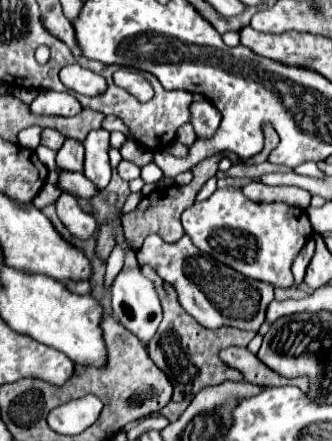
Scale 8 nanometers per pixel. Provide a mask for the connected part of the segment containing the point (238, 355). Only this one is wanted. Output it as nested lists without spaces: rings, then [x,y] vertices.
[[[228,347],[220,351],[220,361],[224,361],[228,367],[238,369],[248,383],[264,385],[264,387],[276,387],[276,385],[296,385],[302,391],[308,391],[308,379],[286,379],[278,375],[276,371],[268,369],[256,355],[252,355],[248,349],[242,347]]]

